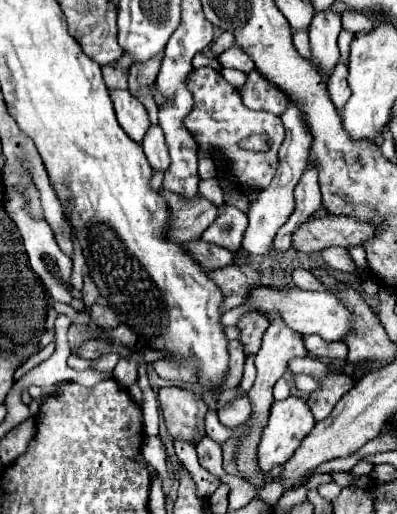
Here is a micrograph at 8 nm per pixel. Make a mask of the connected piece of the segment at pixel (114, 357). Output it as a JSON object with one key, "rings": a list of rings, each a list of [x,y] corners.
{"rings":[[[110,352],[110,354],[102,354],[96,364],[94,364],[94,370],[114,370],[116,362],[120,360],[120,354],[118,352]]]}

